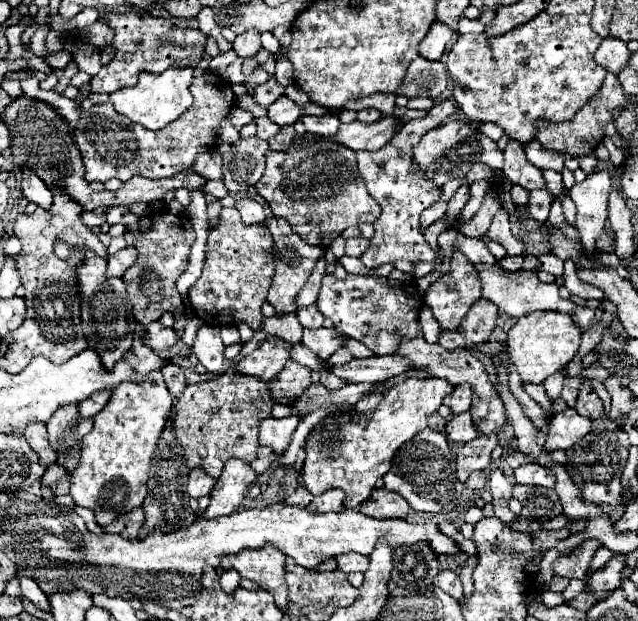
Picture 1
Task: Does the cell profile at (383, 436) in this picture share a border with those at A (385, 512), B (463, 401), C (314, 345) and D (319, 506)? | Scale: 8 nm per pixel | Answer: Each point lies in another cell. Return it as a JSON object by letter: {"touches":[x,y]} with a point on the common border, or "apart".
{"A":{"touches":[366,498]},"B":{"touches":[447,394]},"C":"apart","D":{"touches":[337,488]}}

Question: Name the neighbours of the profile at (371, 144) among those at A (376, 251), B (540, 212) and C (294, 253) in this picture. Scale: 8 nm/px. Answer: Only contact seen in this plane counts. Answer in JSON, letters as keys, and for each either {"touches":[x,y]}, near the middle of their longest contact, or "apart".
{"A":{"touches":[383,145]},"B":"apart","C":"apart"}

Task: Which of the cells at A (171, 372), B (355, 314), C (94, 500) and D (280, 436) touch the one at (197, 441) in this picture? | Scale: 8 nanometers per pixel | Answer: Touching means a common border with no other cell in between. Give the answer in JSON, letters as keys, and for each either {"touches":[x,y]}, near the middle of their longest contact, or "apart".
{"A":{"touches":[182,392]},"B":"apart","C":{"touches":[172,409]},"D":{"touches":[259,427]}}

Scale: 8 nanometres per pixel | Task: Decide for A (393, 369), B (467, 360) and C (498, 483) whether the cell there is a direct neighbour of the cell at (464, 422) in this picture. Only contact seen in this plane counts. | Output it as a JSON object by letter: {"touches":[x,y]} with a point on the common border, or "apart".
{"A":"apart","B":{"touches":[473,422]},"C":"apart"}

